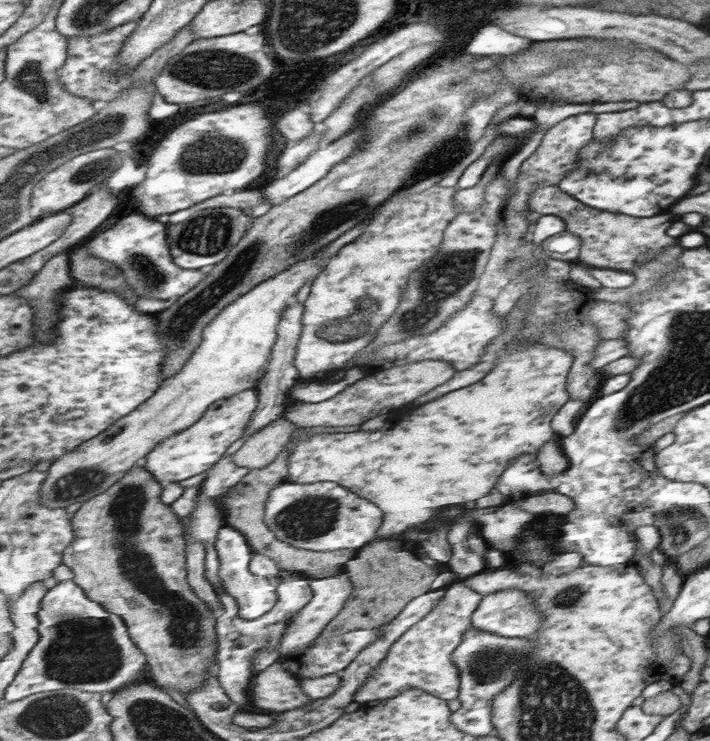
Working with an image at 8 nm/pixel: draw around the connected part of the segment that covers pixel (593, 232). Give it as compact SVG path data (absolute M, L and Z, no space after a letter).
M539 184L529 196L530 211L564 219L567 222L567 231L582 238L582 247L577 258L581 264L630 271L635 275L636 270L644 268L658 256L664 258L670 248L684 250L684 242L680 242L680 238L668 236L668 228L676 220L672 214L660 214L654 218L630 218L624 214L600 212L563 192L558 185Z

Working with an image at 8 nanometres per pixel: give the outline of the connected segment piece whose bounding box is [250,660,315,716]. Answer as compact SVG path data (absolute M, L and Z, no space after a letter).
M283 660L258 674L250 698L254 706L276 716L306 709L315 700L305 692L300 680L286 671Z

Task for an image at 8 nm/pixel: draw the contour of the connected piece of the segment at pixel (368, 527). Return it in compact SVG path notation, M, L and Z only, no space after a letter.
M284 482L278 485L268 500L266 522L278 535L281 541L289 542L293 547L316 552L334 552L344 548L362 548L368 544L380 522L382 522L382 510L374 506L372 502L360 498L353 491L340 486L338 482L316 482L316 484L296 484L296 482Z

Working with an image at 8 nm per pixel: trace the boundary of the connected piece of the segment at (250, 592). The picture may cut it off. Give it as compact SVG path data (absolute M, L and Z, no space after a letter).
M226 527L220 530L216 544L221 560L220 577L226 580L229 596L238 601L242 616L248 620L267 616L279 604L278 584L273 579L252 572L251 564L256 552L247 535L236 528Z

